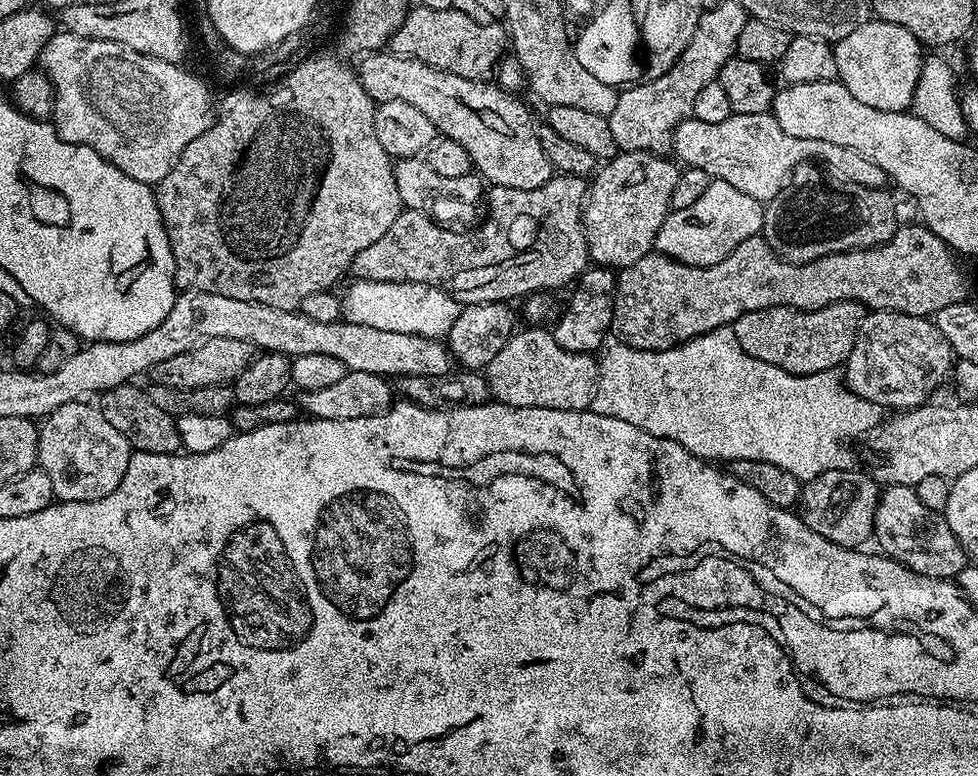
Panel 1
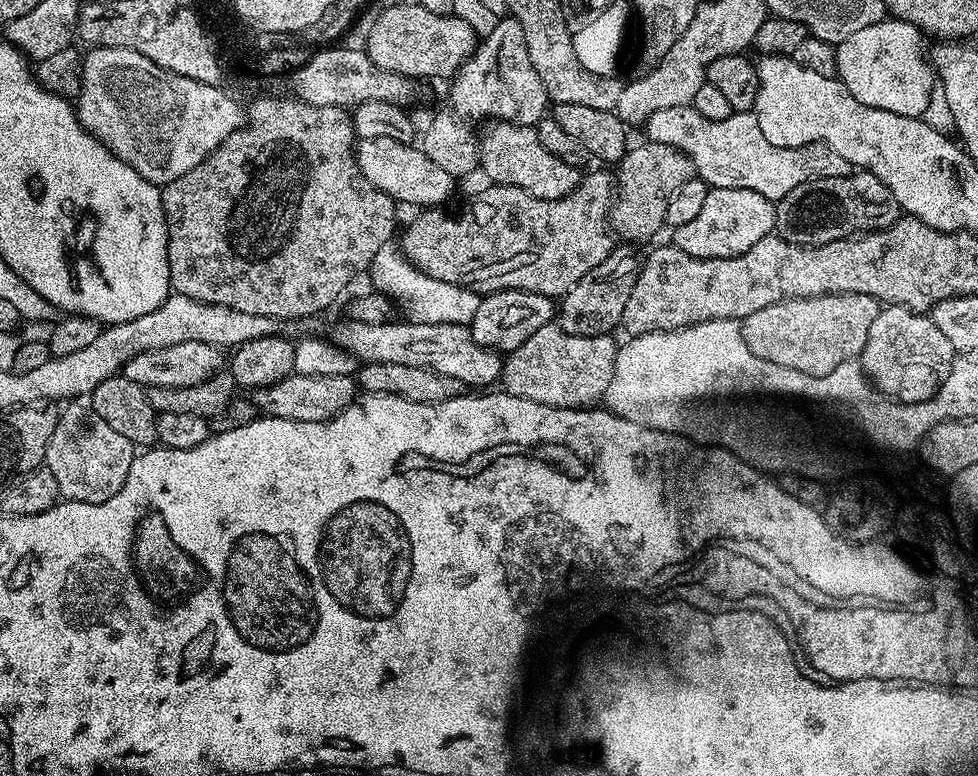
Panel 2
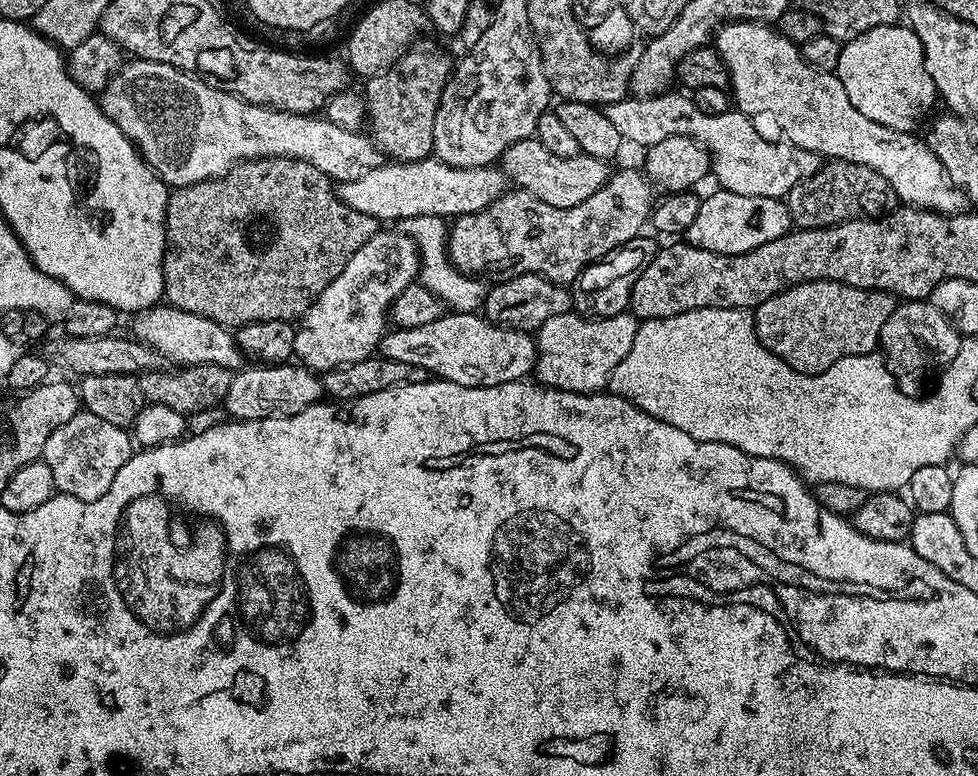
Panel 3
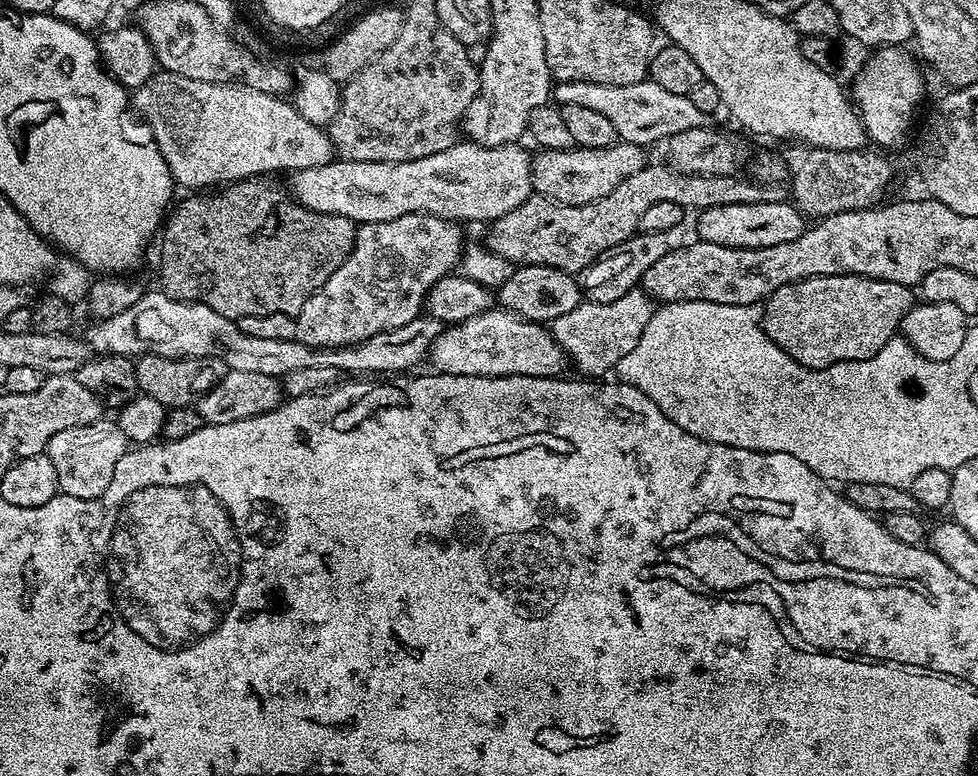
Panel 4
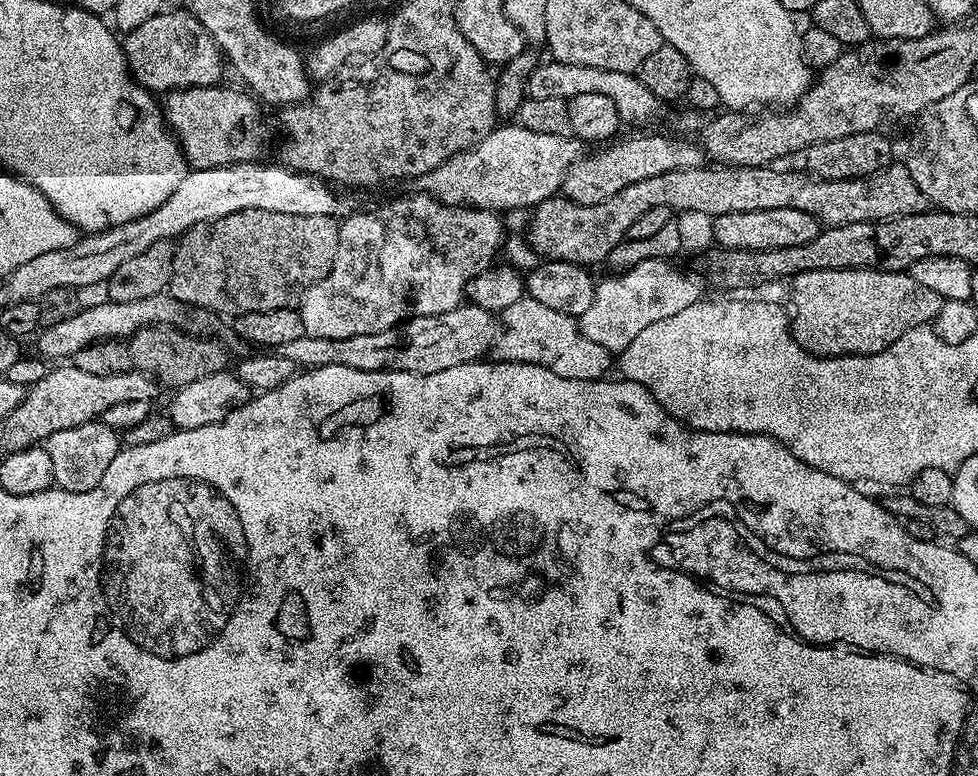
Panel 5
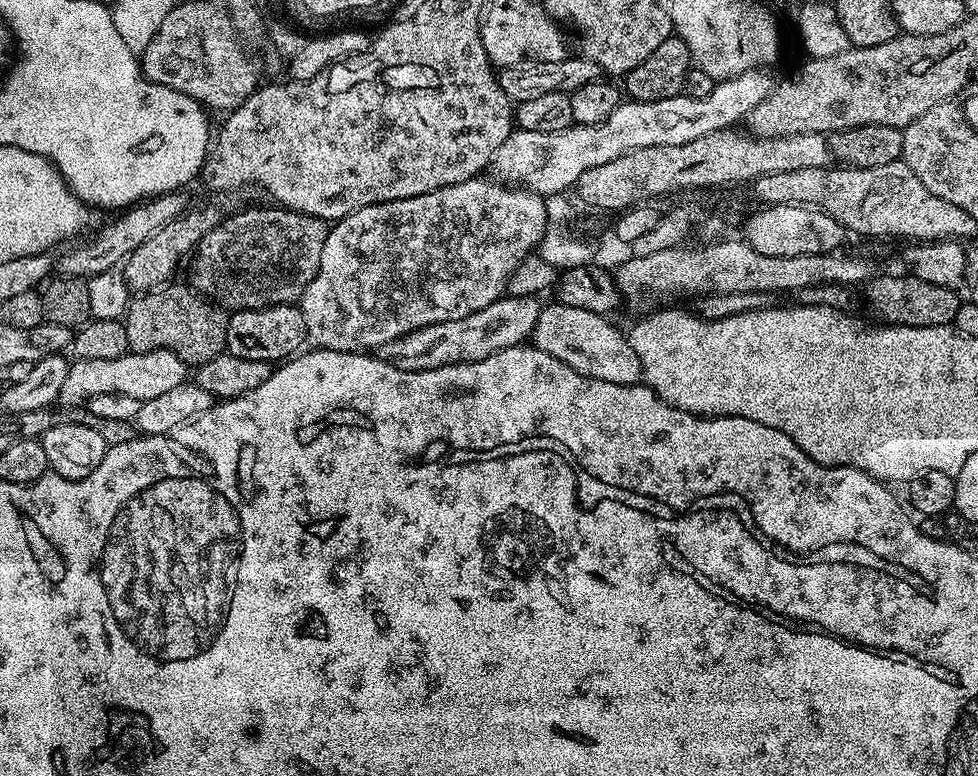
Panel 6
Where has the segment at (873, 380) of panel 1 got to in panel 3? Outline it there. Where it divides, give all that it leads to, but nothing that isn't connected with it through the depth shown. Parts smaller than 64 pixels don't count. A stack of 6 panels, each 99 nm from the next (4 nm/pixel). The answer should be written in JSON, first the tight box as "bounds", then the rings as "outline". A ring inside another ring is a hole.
{"bounds":[879,300,961,372],"outline":[[[910,300],[897,303],[894,314],[886,318],[879,347],[897,369],[900,367],[908,372],[924,372],[927,368],[947,368],[958,354],[961,339],[960,333],[942,314],[942,310],[938,310],[928,300]]]}

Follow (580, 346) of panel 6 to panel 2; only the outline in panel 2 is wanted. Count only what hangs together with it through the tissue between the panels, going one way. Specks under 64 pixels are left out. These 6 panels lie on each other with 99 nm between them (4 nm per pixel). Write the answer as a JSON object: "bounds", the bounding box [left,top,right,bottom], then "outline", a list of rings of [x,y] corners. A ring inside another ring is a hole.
{"bounds":[334,319,502,390],"outline":[[[347,319],[336,328],[334,343],[348,352],[360,364],[394,362],[397,366],[422,366],[450,378],[458,378],[466,386],[480,390],[499,381],[502,356],[497,349],[480,346],[474,342],[471,327],[462,325],[371,324]],[[493,383],[493,384],[492,384]],[[483,384],[488,384],[484,385]],[[481,387],[481,388],[480,388]]]}

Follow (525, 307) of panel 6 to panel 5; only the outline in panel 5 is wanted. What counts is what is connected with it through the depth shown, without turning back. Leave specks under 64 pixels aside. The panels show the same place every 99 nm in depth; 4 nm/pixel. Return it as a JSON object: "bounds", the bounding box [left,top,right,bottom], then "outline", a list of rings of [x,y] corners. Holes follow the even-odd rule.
{"bounds":[278,302,501,374],"outline":[[[465,302],[454,310],[446,310],[446,314],[415,316],[378,334],[357,334],[354,338],[314,338],[305,335],[295,342],[286,342],[286,346],[278,351],[304,370],[318,366],[350,366],[350,370],[371,372],[438,374],[438,370],[450,370],[450,366],[477,363],[485,357],[482,355],[493,349],[501,327],[497,313]]]}

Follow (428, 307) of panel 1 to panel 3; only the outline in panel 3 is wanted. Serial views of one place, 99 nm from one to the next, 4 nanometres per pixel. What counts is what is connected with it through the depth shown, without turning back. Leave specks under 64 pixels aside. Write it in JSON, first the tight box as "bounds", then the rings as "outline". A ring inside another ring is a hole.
{"bounds":[395,215,487,313],"outline":[[[422,215],[414,218],[406,218],[395,221],[395,231],[407,232],[418,235],[418,247],[420,250],[420,275],[419,283],[430,289],[451,311],[477,313],[484,304],[487,285],[477,277],[471,277],[467,273],[460,272],[452,264],[448,256],[448,229],[447,219],[438,215]]]}

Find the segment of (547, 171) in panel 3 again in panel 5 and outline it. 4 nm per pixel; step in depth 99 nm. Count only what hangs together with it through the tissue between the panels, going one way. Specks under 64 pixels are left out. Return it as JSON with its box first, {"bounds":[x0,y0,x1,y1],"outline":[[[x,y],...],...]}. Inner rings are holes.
{"bounds":[563,136,706,206],"outline":[[[630,136],[621,144],[609,143],[600,146],[593,156],[581,155],[566,170],[564,175],[563,195],[575,204],[594,206],[606,202],[606,198],[614,198],[618,190],[626,190],[634,182],[642,182],[646,178],[654,178],[658,174],[666,174],[670,170],[690,170],[701,167],[706,157],[699,143],[679,140],[676,136]]]}

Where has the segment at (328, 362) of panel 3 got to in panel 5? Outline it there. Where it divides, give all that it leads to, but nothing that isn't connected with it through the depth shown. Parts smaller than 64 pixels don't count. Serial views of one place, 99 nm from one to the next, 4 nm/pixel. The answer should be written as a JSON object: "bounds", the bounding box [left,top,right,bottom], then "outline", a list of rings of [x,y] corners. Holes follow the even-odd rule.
{"bounds":[298,194,506,338],"outline":[[[415,194],[409,200],[392,200],[381,208],[372,208],[369,212],[353,211],[343,217],[338,234],[338,254],[334,254],[334,266],[326,278],[322,278],[310,290],[304,292],[298,311],[302,318],[302,326],[306,336],[314,338],[354,338],[357,334],[378,334],[382,330],[390,330],[395,324],[403,324],[405,320],[412,320],[415,316],[429,316],[430,314],[446,314],[446,310],[454,310],[465,303],[469,282],[484,271],[493,267],[492,260],[501,251],[506,240],[504,224],[497,213],[488,208],[469,208],[462,204],[444,204],[427,194]]]}

